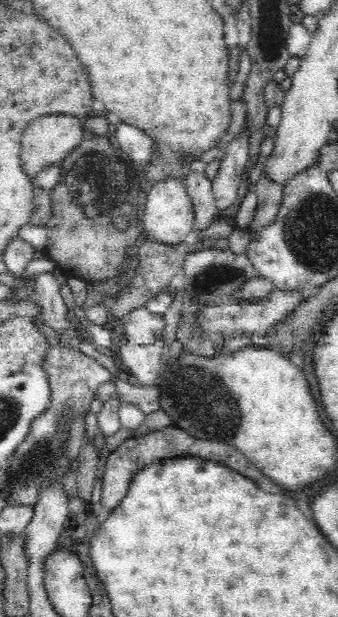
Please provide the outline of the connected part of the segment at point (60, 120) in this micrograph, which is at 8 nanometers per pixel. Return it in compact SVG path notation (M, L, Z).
M43 115L33 119L29 126L23 131L20 140L20 158L23 173L29 177L29 181L51 164L61 162L76 146L83 140L82 119L73 115Z

